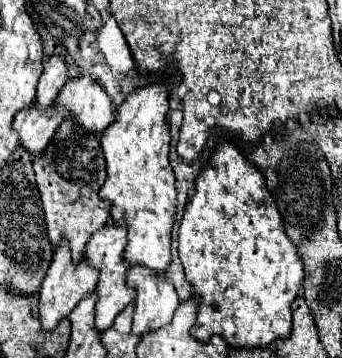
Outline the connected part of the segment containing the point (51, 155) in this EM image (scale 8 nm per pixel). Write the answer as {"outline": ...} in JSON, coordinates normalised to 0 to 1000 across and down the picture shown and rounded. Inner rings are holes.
{"outline":[[[193,330],[158,374],[158,391],[135,413],[129,441],[99,447],[99,480],[135,598],[135,648],[146,682],[164,693],[181,682],[181,665],[193,665],[211,698],[211,726],[234,732],[234,721],[246,721],[246,693],[263,659],[310,620],[322,620],[322,564],[287,547],[287,531],[310,497],[310,453],[298,436],[287,380],[240,374]],[[234,492],[292,492],[292,514],[281,503],[246,508]]]}

